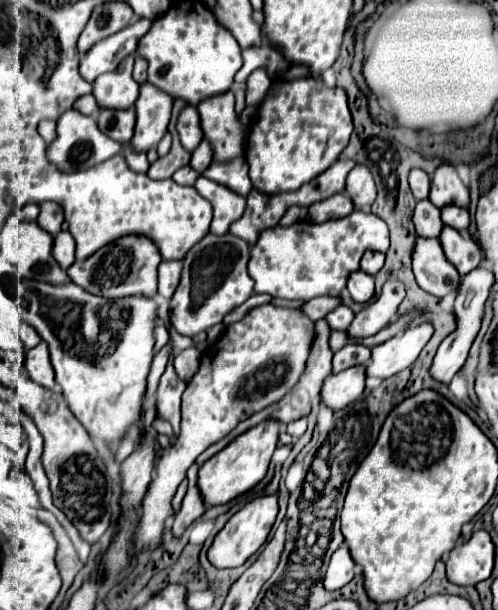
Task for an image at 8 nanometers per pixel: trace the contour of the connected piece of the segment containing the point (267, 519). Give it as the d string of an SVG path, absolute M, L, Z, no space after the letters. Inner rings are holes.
M262 495L262 497L256 497L256 499L248 501L238 513L234 513L228 519L228 523L224 525L224 529L216 535L214 543L208 549L210 563L214 567L218 567L218 569L242 565L266 541L266 537L268 537L274 521L276 521L276 515L278 515L278 497L276 495Z

